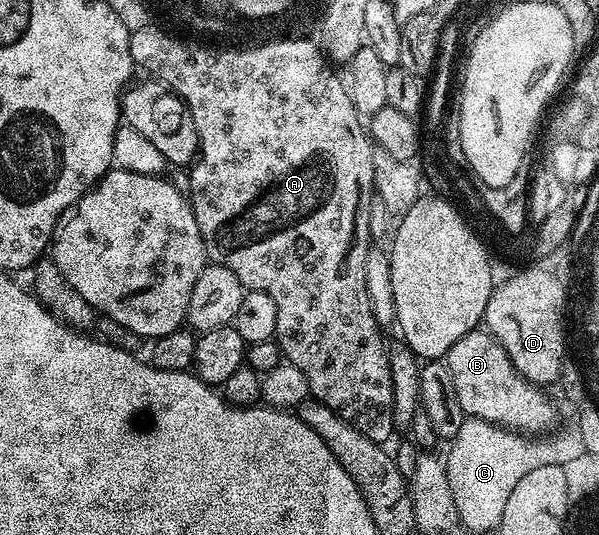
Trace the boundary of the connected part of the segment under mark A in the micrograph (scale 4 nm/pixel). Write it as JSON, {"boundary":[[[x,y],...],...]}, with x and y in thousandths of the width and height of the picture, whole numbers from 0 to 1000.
{"boundary":[[[245,49],[234,56],[234,62],[217,62],[217,101],[220,114],[229,125],[234,123],[240,131],[249,131],[255,148],[265,150],[274,157],[282,170],[290,176],[297,176],[301,183],[312,194],[314,207],[324,217],[324,239],[331,247],[331,262],[334,264],[334,286],[326,303],[321,305],[316,323],[316,351],[317,351],[317,376],[321,379],[321,394],[324,404],[331,411],[331,426],[334,428],[334,439],[341,450],[341,473],[349,492],[361,492],[364,495],[374,495],[384,503],[391,516],[407,535],[409,544],[417,542],[436,542],[444,546],[444,553],[451,553],[451,561],[457,561],[457,570],[464,576],[464,606],[461,607],[461,628],[457,637],[467,647],[467,660],[484,680],[491,680],[501,693],[511,703],[514,712],[514,727],[519,742],[534,750],[541,757],[548,757],[551,764],[564,774],[571,785],[578,791],[589,794],[598,807],[604,809],[606,815],[616,817],[624,826],[636,830],[646,828],[646,819],[653,815],[654,804],[658,806],[656,776],[654,776],[654,710],[653,710],[653,680],[649,677],[649,649],[641,649],[641,632],[638,622],[638,611],[628,602],[626,593],[619,583],[618,553],[613,551],[611,520],[613,520],[613,475],[618,462],[618,447],[614,439],[614,396],[613,391],[604,383],[604,372],[623,361],[624,340],[624,292],[621,290],[624,279],[624,267],[618,256],[616,245],[604,230],[603,213],[591,202],[591,194],[584,187],[581,178],[581,163],[571,151],[564,140],[558,138],[556,125],[538,123],[534,108],[528,103],[528,93],[521,92],[521,86],[509,84],[506,79],[484,79],[474,80],[467,86],[449,86],[446,92],[426,93],[419,99],[411,92],[391,90],[391,93],[367,93],[367,90],[357,90],[356,93],[329,93],[319,92],[316,86],[304,86],[297,79],[282,77],[282,71],[275,71],[274,64],[262,62]]]}

